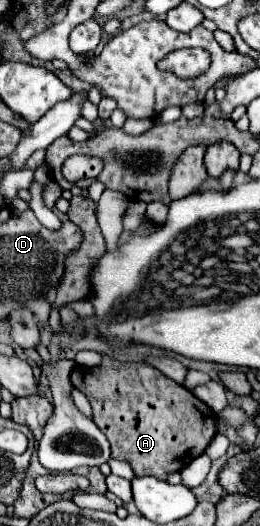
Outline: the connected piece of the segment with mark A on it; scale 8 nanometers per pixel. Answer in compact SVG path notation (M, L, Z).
M103 356L101 366L77 366L69 378L89 398L93 420L111 442L111 456L129 462L135 476L153 474L165 480L169 474L181 472L205 452L217 434L217 414L185 386L149 364L123 364Z

